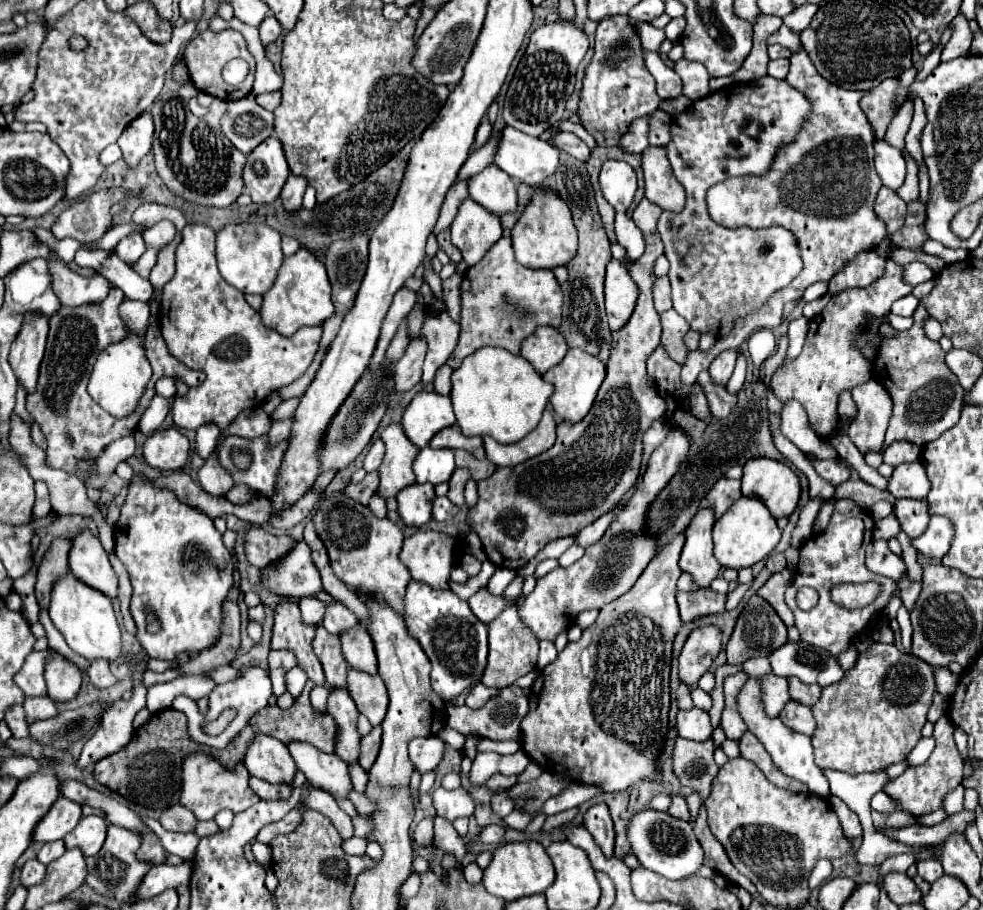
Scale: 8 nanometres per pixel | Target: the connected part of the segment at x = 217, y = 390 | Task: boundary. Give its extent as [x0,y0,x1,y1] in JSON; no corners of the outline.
[158,223,322,431]

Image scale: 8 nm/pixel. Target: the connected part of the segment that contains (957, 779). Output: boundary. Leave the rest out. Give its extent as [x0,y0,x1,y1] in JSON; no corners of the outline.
[884,720,964,815]

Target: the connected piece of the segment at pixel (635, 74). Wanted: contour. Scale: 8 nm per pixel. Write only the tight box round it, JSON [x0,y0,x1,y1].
[578,15,660,147]

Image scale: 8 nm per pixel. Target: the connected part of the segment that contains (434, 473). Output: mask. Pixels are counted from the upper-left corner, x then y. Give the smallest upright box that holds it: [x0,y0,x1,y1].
[414,447,454,483]

